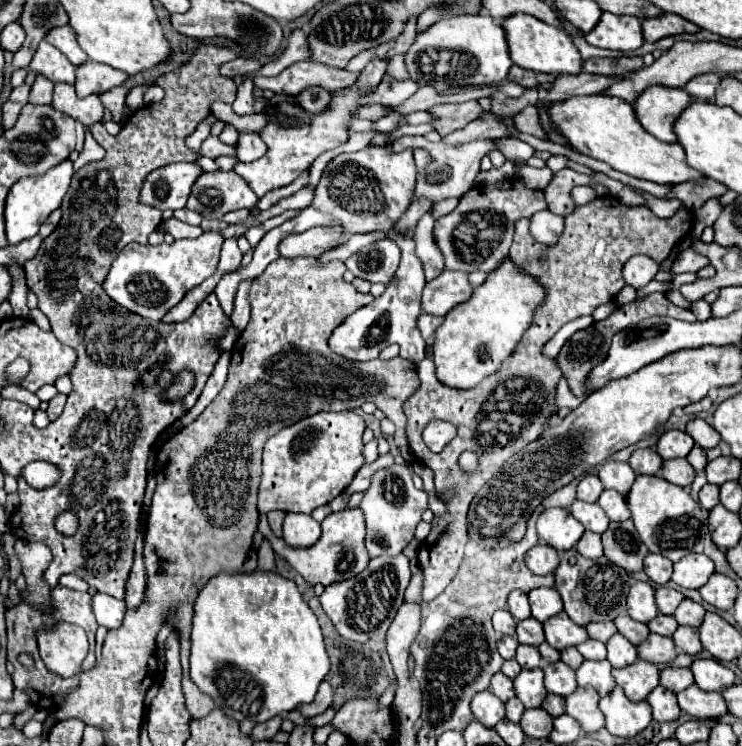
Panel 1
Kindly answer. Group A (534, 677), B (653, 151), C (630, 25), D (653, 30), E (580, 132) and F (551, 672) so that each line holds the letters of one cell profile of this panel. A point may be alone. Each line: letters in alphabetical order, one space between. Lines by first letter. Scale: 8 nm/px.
A
B E
C
D
F

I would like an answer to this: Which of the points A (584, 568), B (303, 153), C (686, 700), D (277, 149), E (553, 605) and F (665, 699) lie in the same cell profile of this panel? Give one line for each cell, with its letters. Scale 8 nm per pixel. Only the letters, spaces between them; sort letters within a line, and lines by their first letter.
A
B D
C
E
F

